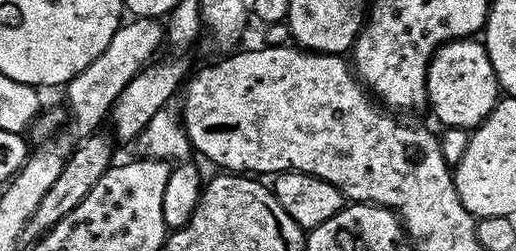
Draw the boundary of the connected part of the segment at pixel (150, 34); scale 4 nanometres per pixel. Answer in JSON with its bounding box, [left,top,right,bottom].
[67,16,166,141]

